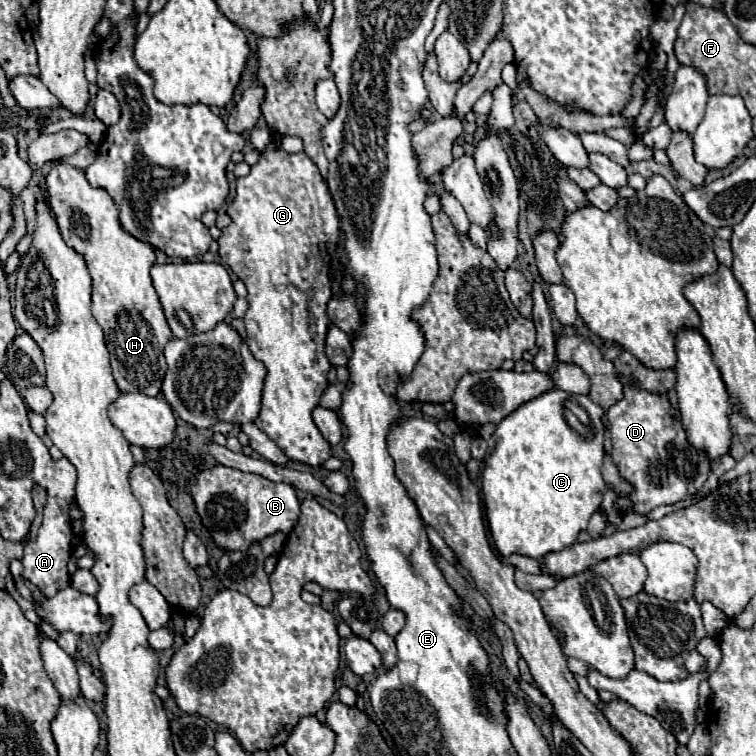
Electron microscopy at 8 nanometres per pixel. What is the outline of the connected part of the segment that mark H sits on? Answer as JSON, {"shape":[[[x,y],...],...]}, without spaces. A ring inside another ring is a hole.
{"shape":[[[56,164],[46,178],[46,192],[66,244],[84,256],[94,280],[92,314],[104,330],[118,388],[122,392],[158,396],[166,372],[162,350],[174,336],[150,280],[150,268],[156,262],[154,248],[122,230],[112,198],[106,190],[92,188],[82,170]],[[74,214],[82,214],[84,218],[74,220]]]}

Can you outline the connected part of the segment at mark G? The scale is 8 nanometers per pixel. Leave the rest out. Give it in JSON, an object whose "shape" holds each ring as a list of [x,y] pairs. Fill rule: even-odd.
{"shape":[[[272,130],[268,146],[260,152],[258,162],[250,166],[250,174],[238,178],[236,196],[228,208],[232,224],[224,228],[222,236],[218,238],[218,254],[224,264],[240,280],[244,280],[248,288],[246,300],[250,308],[244,316],[248,334],[246,344],[250,352],[268,368],[262,390],[262,410],[256,418],[256,426],[266,432],[290,460],[320,466],[330,458],[330,444],[316,428],[312,420],[312,410],[318,406],[320,394],[328,386],[326,374],[330,370],[330,362],[324,354],[324,340],[330,326],[330,320],[326,316],[326,304],[332,298],[332,286],[328,266],[326,260],[320,256],[318,244],[324,242],[334,248],[338,242],[340,222],[320,170],[314,166],[306,152],[286,154],[280,148],[280,140],[282,134]]]}

